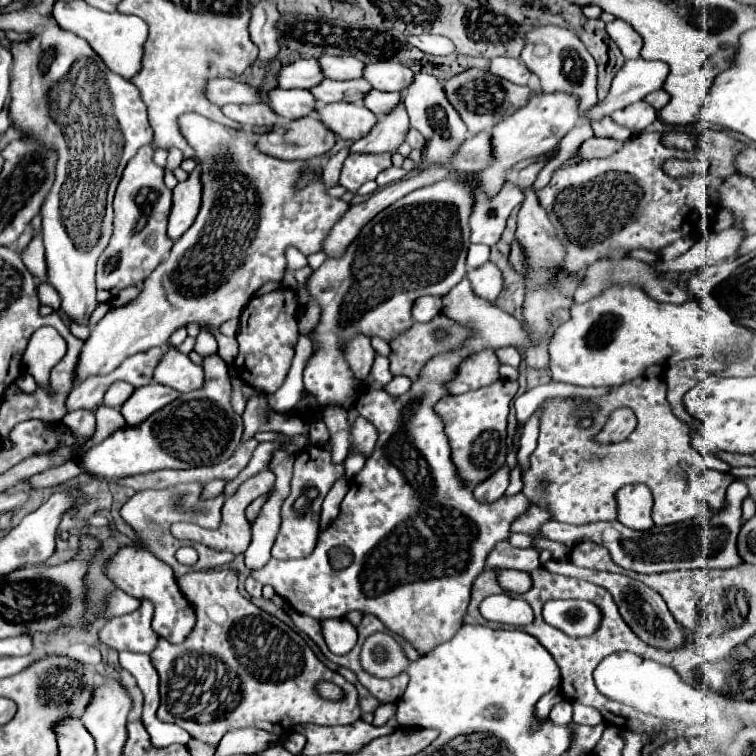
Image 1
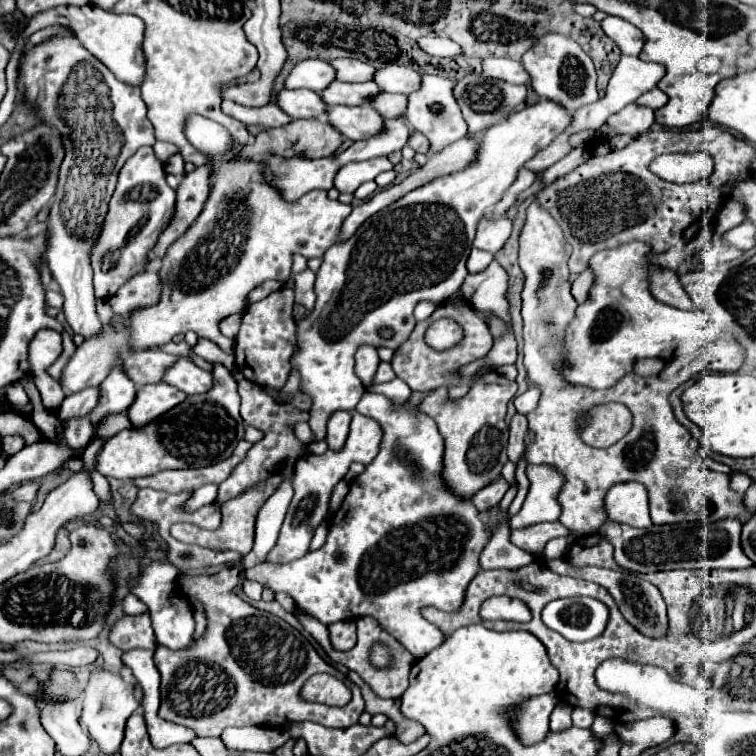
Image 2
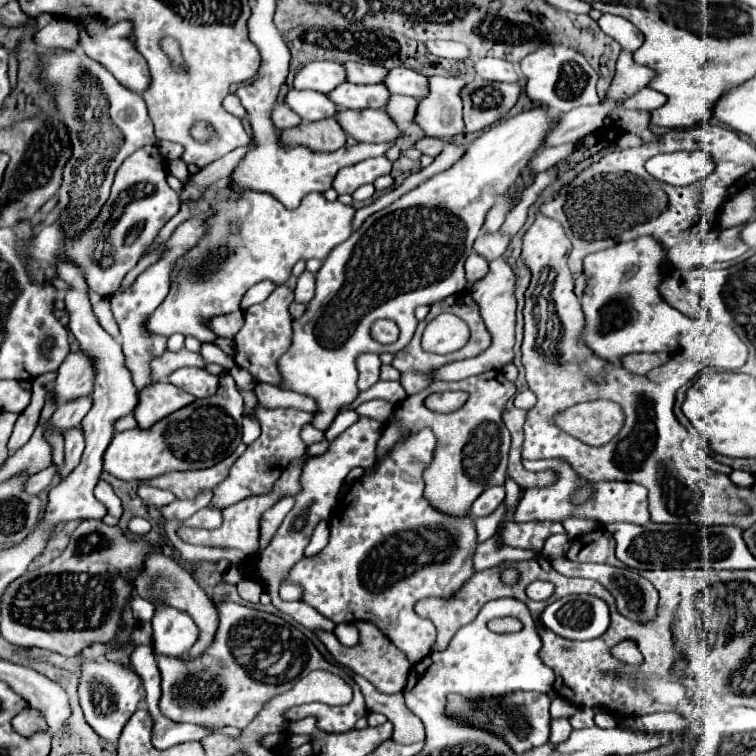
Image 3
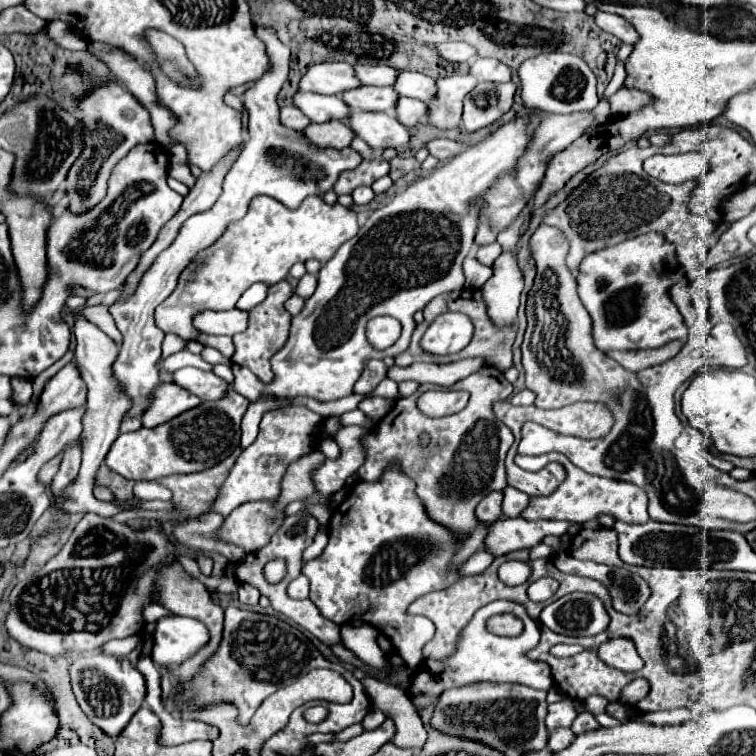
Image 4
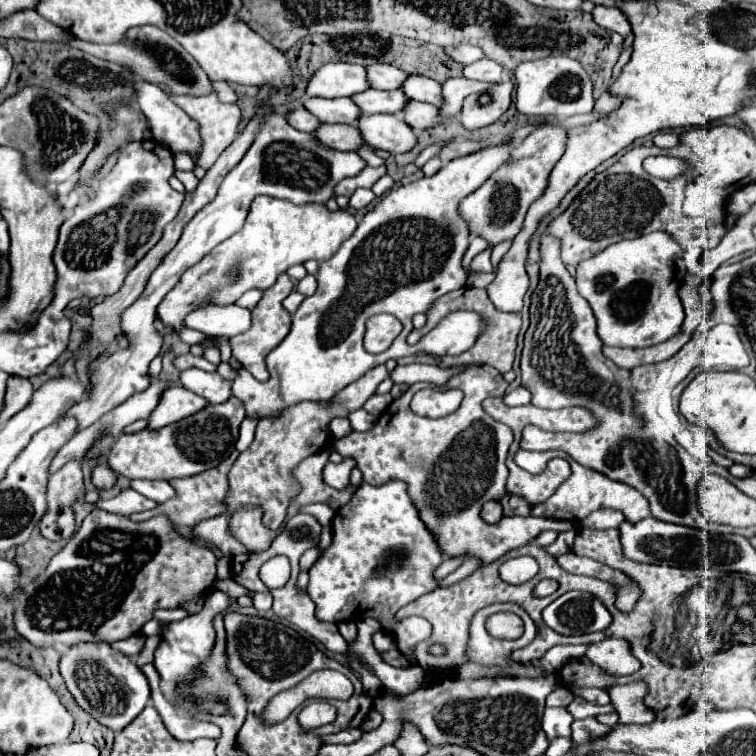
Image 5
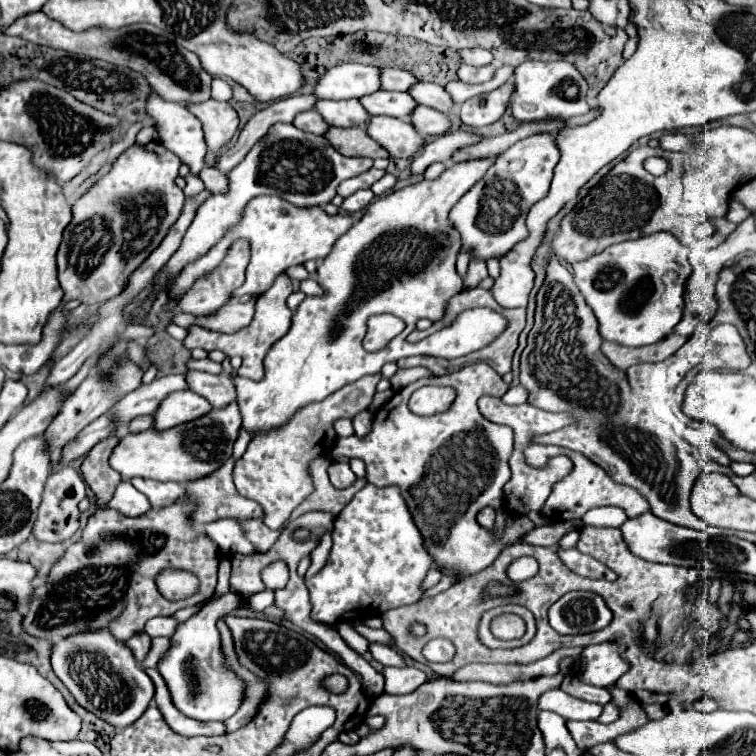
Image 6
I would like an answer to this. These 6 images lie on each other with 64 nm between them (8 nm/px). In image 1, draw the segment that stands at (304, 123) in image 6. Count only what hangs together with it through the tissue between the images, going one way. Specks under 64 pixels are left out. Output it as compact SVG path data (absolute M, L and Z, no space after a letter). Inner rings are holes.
M226 104L222 108L224 116L230 120L242 124L244 128L254 128L254 126L274 126L280 122L280 118L268 108L268 104Z

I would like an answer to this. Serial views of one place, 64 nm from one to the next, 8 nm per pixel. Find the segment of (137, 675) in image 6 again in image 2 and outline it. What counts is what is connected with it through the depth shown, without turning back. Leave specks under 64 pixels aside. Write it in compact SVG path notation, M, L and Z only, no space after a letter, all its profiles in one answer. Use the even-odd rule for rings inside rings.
M92 670L88 686L84 690L84 708L80 716L80 724L94 738L96 746L102 754L116 754L124 740L124 726L130 714L140 706L132 694L132 684L126 684L118 674L108 670Z

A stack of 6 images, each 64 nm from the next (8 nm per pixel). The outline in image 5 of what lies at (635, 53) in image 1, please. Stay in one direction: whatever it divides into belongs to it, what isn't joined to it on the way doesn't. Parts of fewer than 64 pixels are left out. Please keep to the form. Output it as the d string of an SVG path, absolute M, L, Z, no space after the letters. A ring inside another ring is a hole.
M596 6L594 12L592 12L594 20L598 26L610 30L610 32L616 32L624 38L628 38L632 34L632 28L626 20L626 16L618 10L618 8L604 8L604 6Z

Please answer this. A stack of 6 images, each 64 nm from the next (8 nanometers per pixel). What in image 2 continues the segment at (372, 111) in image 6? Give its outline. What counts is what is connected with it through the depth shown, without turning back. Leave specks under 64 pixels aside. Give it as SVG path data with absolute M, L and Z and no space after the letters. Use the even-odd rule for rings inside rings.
M334 80L328 88L324 88L320 92L322 100L328 106L334 104L346 104L346 106L360 106L364 102L368 102L372 96L376 96L376 92L380 92L376 88L374 82L356 82L356 84L348 84L348 82L338 82Z

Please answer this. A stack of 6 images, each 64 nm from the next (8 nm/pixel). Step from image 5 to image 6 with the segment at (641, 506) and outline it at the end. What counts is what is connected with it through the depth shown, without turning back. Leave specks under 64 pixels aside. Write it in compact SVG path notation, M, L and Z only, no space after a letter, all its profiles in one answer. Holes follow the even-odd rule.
M538 444L528 446L524 452L552 452L552 454L556 452L556 454L568 456L572 460L572 464L574 464L572 472L552 488L552 494L548 496L546 504L540 510L540 514L546 516L548 520L554 520L554 522L580 520L588 510L598 508L598 506L618 506L628 514L628 518L638 518L638 516L642 516L644 512L650 510L648 502L634 488L616 484L600 466L592 464L588 458L582 458L578 452L572 452L572 450L560 448L560 446L538 446Z

